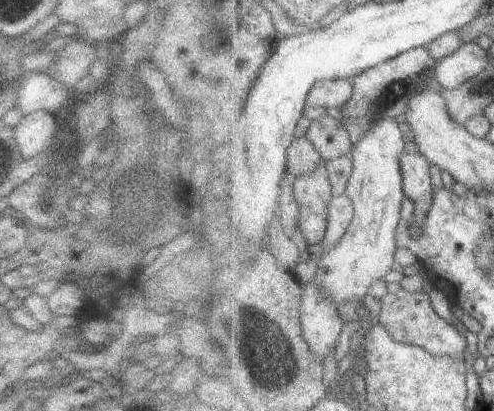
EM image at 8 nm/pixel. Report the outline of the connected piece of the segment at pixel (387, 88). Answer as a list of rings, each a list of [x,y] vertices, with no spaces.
[[[426,46],[406,50],[395,58],[375,65],[356,76],[354,93],[343,106],[338,115],[349,131],[353,145],[361,138],[363,133],[369,131],[380,118],[401,120],[407,110],[410,100],[420,91],[434,82],[435,69],[440,60],[429,54]]]

